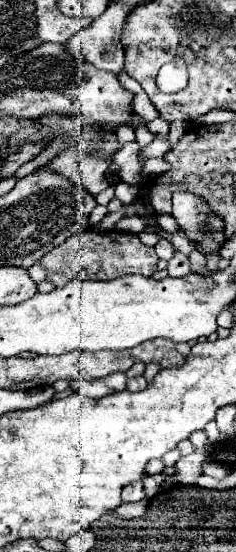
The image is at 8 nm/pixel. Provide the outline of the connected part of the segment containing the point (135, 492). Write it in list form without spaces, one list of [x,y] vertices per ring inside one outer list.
[[[135,481],[127,487],[123,487],[123,493],[121,493],[123,501],[141,501],[145,497],[145,491],[143,491],[143,483],[141,481]]]

